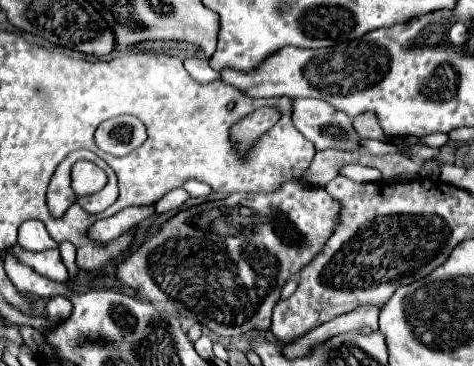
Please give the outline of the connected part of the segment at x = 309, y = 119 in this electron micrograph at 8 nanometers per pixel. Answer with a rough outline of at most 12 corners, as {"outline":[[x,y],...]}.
{"outline":[[293,100],[291,120],[317,150],[355,150],[349,116]]}

